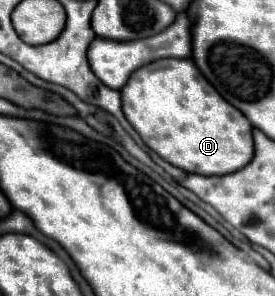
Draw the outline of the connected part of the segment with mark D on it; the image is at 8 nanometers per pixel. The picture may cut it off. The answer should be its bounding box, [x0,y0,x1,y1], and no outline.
[121,58,253,176]

